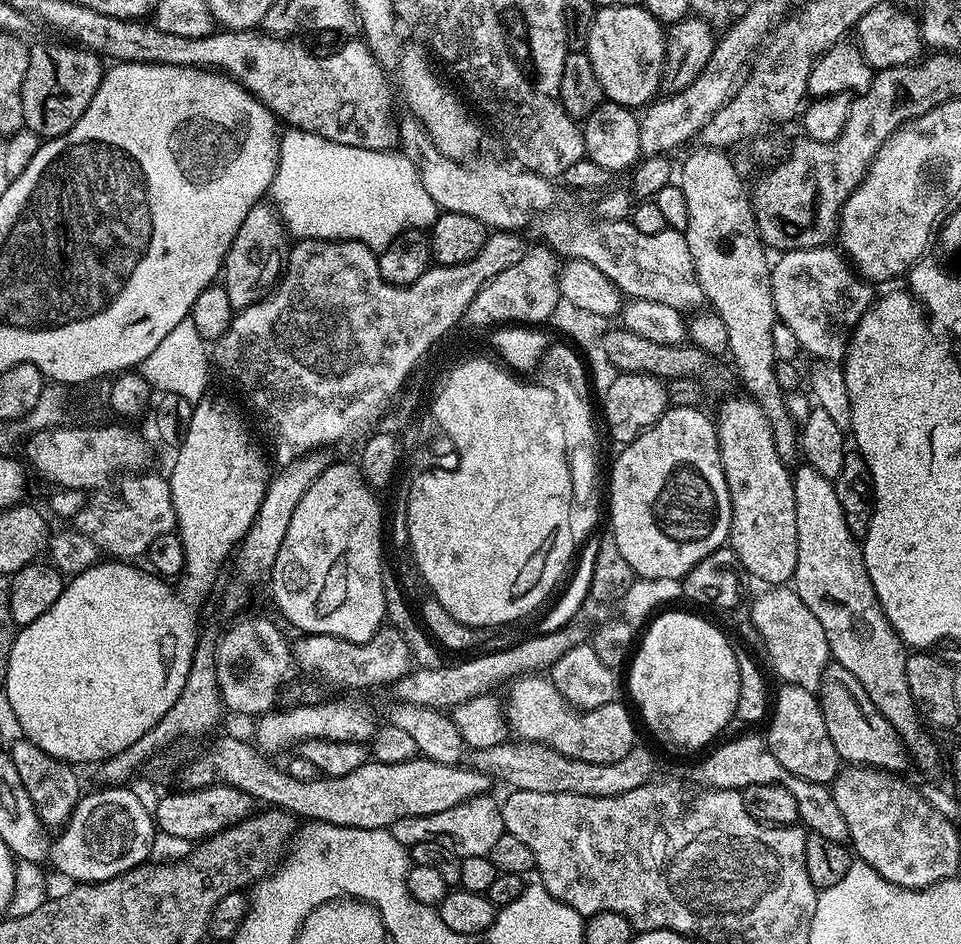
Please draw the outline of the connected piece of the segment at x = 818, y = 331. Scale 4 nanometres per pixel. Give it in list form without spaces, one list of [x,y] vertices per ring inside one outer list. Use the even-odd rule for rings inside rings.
[[[833,248],[781,252],[772,264],[772,293],[779,323],[783,327],[785,324],[789,334],[820,362],[843,361],[852,329],[874,302],[873,285],[861,279],[849,261]]]

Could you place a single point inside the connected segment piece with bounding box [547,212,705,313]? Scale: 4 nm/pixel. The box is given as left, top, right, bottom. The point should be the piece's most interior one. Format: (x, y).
(657, 267)

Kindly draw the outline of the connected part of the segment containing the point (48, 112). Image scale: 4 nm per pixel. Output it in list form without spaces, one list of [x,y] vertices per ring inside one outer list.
[[[32,44],[28,49],[26,78],[22,82],[22,114],[24,128],[37,132],[40,138],[51,138],[66,134],[78,118],[90,106],[106,71],[101,57],[88,49],[60,44]]]

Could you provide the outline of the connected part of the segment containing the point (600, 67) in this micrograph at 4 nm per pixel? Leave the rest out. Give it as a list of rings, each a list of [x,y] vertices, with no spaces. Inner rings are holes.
[[[636,4],[597,7],[594,26],[590,26],[586,51],[605,97],[611,103],[620,104],[624,108],[640,110],[657,95],[655,92],[661,89],[666,32],[660,21],[648,13],[647,8]]]

